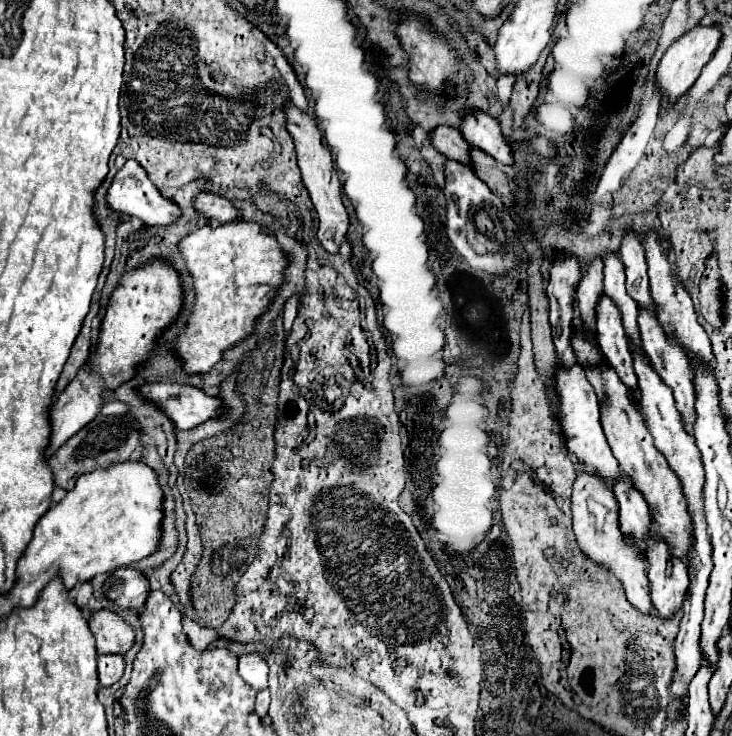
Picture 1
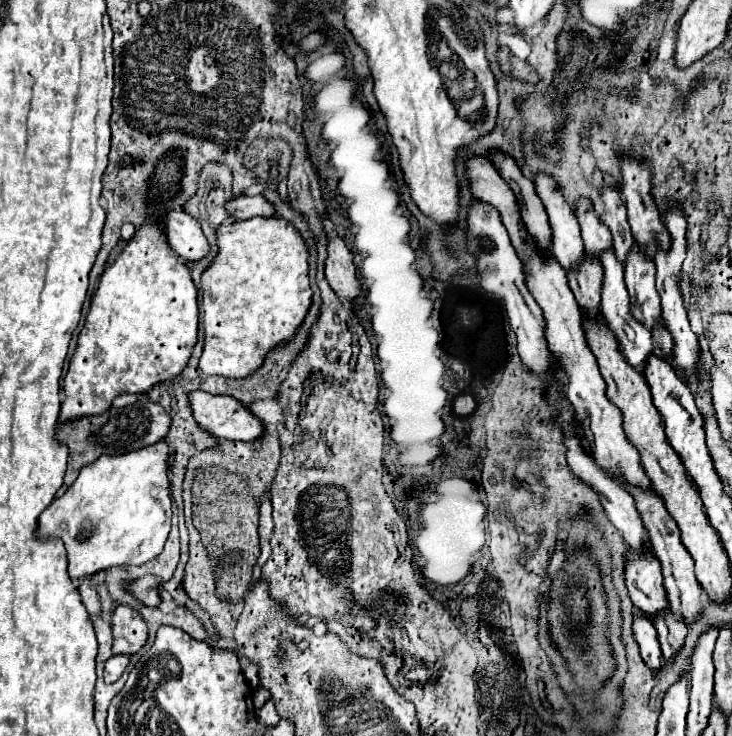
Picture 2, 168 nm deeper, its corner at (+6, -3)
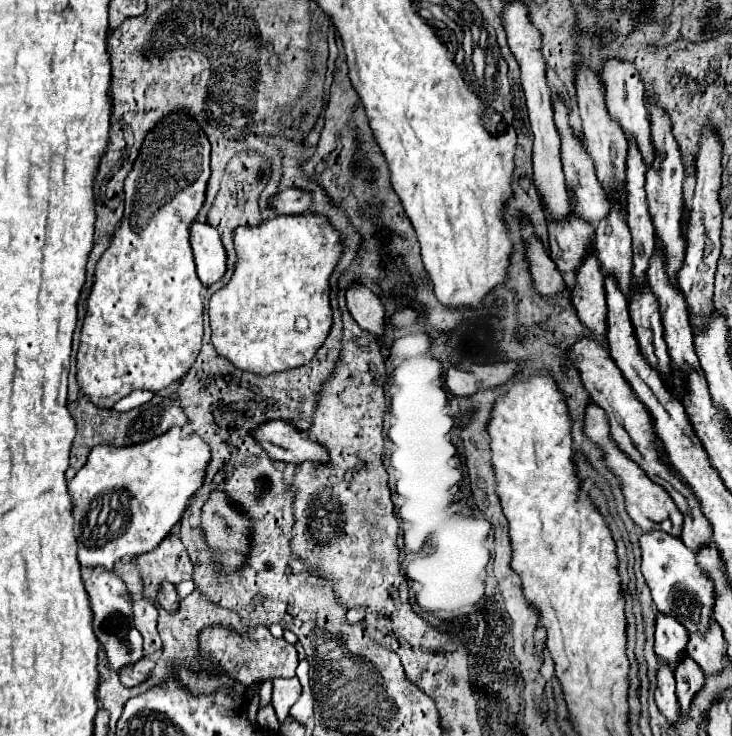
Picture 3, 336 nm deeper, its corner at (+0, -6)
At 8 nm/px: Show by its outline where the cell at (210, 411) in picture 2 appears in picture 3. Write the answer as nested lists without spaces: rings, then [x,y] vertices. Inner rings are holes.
[[[281,419],[263,421],[251,431],[251,435],[271,459],[291,463],[301,463],[307,459],[325,463],[329,459],[327,451],[321,445],[317,445],[309,437],[303,437],[301,431],[289,421]]]

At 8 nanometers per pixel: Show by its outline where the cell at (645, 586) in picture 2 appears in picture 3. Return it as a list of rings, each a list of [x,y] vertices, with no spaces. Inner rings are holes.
[[[657,613],[655,617],[655,653],[669,665],[679,661],[687,649],[687,629],[671,615]]]

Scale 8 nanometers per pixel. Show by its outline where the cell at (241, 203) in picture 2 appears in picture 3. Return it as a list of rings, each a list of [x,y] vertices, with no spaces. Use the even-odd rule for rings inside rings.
[[[285,189],[269,199],[269,211],[277,215],[297,215],[309,209],[311,209],[311,195],[299,189]]]

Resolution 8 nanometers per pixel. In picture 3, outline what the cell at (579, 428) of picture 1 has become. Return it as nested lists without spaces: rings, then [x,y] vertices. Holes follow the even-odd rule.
[[[647,531],[639,537],[641,545],[641,571],[651,589],[653,603],[659,611],[675,615],[687,631],[705,631],[707,619],[713,615],[713,583],[703,573],[691,549],[681,539],[667,535],[665,531]]]

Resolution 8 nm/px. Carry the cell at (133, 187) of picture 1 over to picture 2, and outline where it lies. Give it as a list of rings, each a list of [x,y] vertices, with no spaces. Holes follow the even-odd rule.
[[[185,210],[165,212],[165,232],[171,250],[185,262],[199,262],[209,254],[209,242],[199,220]]]

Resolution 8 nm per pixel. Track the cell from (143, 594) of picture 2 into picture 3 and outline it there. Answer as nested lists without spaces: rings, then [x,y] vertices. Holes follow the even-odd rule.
[[[161,583],[159,591],[157,591],[157,599],[161,603],[161,607],[167,607],[167,611],[171,611],[171,607],[175,607],[175,603],[179,603],[175,585],[171,583]]]

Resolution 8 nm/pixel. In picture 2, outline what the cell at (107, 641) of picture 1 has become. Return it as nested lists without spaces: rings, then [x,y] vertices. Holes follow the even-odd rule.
[[[125,604],[113,612],[113,654],[137,654],[147,642],[147,624],[135,608]]]

